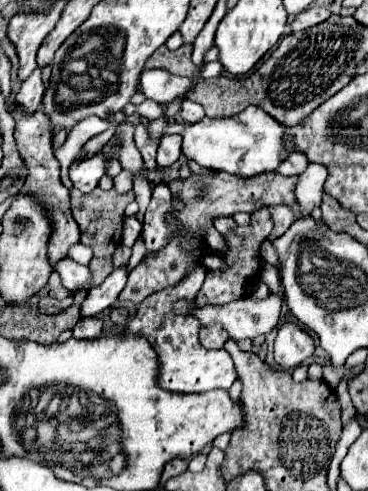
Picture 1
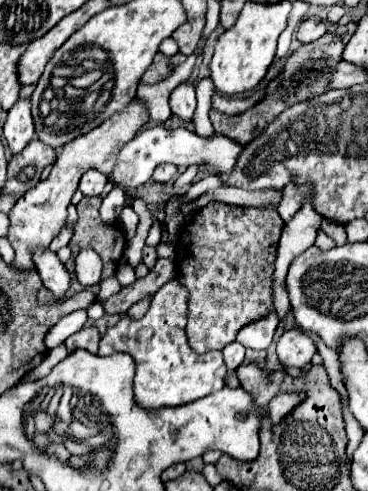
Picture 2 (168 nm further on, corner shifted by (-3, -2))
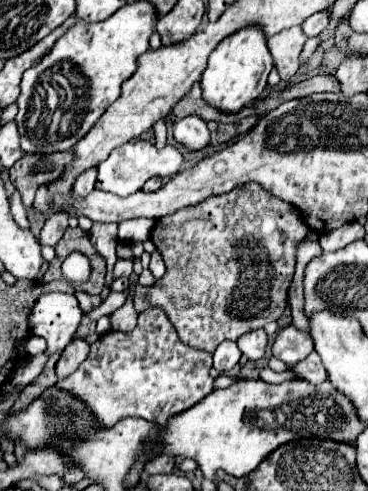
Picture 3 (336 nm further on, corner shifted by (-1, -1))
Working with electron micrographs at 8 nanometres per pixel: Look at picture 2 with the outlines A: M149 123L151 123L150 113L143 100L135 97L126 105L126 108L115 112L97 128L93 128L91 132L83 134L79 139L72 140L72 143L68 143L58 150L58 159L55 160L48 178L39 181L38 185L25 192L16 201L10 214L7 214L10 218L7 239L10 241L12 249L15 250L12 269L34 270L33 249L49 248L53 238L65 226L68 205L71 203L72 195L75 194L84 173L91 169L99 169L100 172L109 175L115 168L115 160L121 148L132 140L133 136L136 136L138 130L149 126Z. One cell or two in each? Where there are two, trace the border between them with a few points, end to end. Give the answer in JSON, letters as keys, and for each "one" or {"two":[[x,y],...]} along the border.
{"A":"one"}

